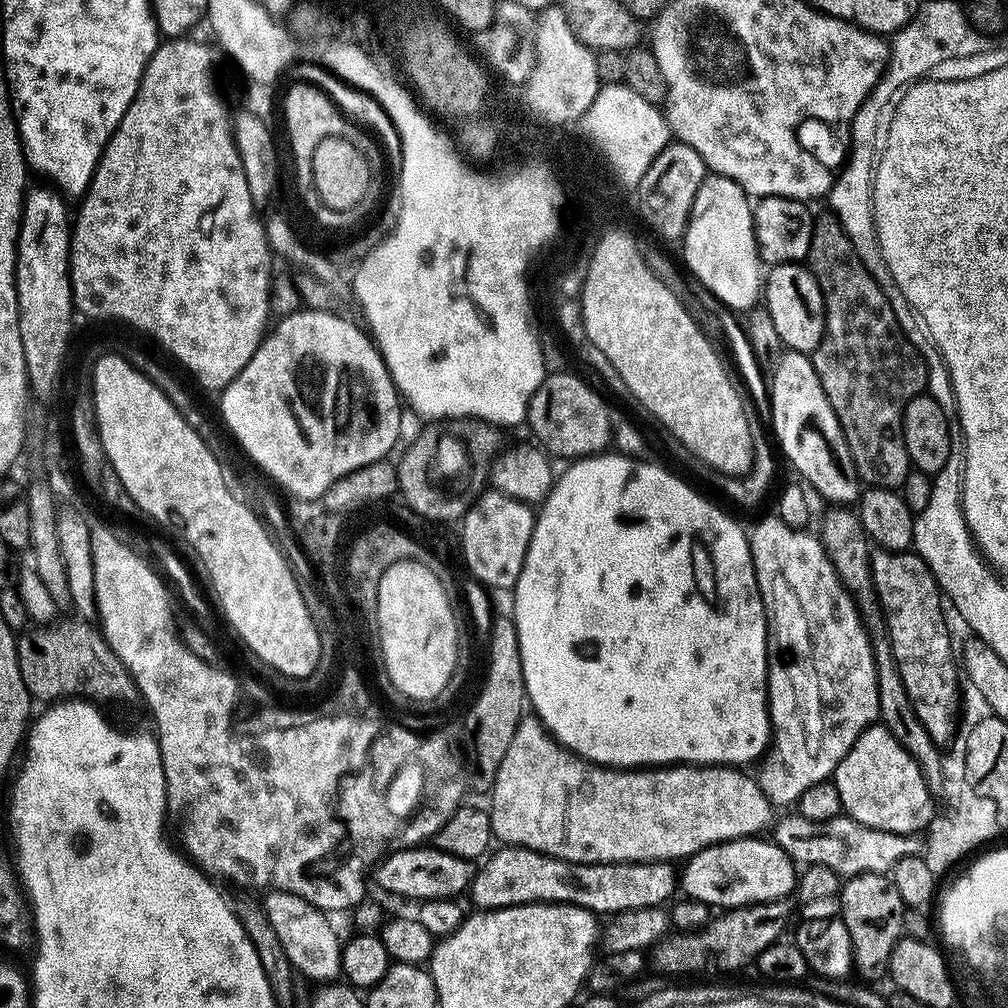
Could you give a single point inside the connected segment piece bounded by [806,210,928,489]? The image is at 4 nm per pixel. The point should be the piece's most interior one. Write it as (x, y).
(870, 371)

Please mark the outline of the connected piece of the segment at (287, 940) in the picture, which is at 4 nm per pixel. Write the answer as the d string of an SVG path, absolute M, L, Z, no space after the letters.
M268 890L262 896L264 913L270 918L270 926L274 926L274 934L278 934L278 942L282 942L282 950L286 950L286 958L293 969L316 982L332 982L341 975L340 950L342 940L336 937L329 917L315 908L308 900L298 894L277 890Z

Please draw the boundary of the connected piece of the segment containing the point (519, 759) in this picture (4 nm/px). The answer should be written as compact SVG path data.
M528 714L521 719L514 730L514 738L510 738L510 746L506 750L506 758L502 758L502 766L498 766L498 774L493 782L492 795L492 835L504 846L514 848L529 848L559 860L569 860L575 864L623 864L625 862L643 862L646 860L663 860L665 862L683 861L695 852L701 852L712 844L723 844L725 840L742 840L755 837L764 827L767 829L773 823L774 806L766 798L759 783L747 776L747 771L736 766L721 766L719 764L674 764L671 766L641 766L635 770L621 770L603 764L593 764L592 761L577 756L570 748L564 747L548 729L540 723L535 715Z

